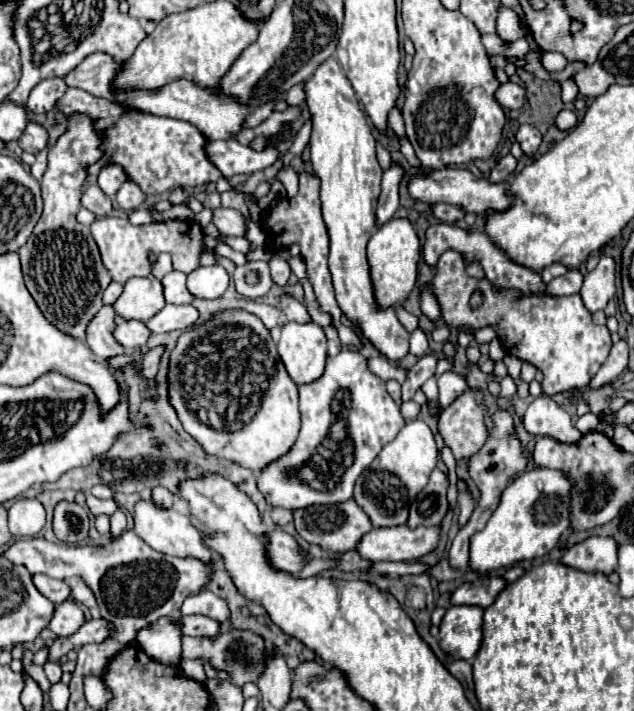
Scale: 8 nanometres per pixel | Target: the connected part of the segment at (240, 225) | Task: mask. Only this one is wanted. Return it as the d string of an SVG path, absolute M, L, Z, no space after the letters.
M214 209L212 223L220 229L226 237L244 237L246 235L246 217L236 209Z

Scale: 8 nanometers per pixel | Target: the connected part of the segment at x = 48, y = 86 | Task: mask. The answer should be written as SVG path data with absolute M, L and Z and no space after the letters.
M52 77L52 79L44 79L40 81L40 85L36 85L28 97L26 107L34 113L44 113L44 111L52 111L56 101L64 95L66 91L66 83L60 77Z

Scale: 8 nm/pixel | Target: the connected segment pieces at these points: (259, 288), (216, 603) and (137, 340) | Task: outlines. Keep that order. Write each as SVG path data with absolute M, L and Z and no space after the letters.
M252 261L252 263L244 263L242 267L236 267L232 279L234 279L236 291L250 299L266 295L274 285L270 277L270 267L264 261Z
M204 589L198 595L190 595L184 605L182 605L182 615L206 615L212 617L220 623L228 623L230 621L230 607L228 601L214 595L212 591Z
M124 321L116 327L114 337L120 345L124 345L126 349L136 349L136 347L144 347L148 343L152 333L148 333L148 327L142 321Z

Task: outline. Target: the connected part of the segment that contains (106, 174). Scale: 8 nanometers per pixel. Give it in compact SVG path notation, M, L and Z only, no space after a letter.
M110 163L108 167L104 167L98 175L98 187L108 195L108 197L114 197L120 189L120 185L126 181L126 173L122 171L120 165L114 165Z

